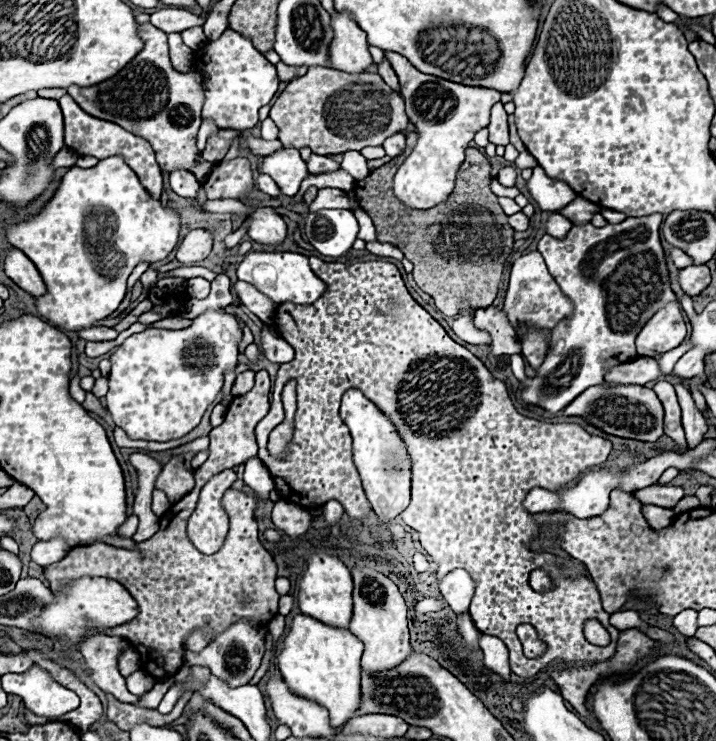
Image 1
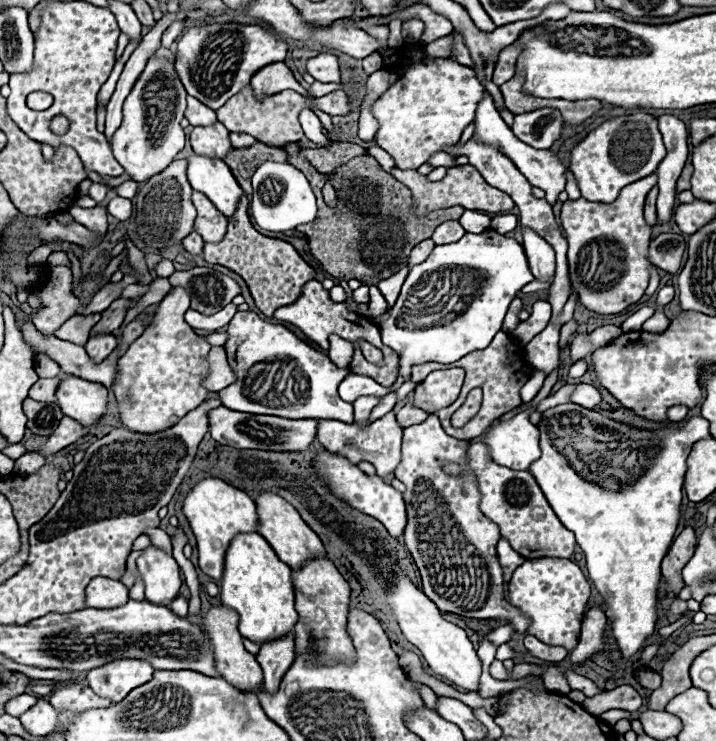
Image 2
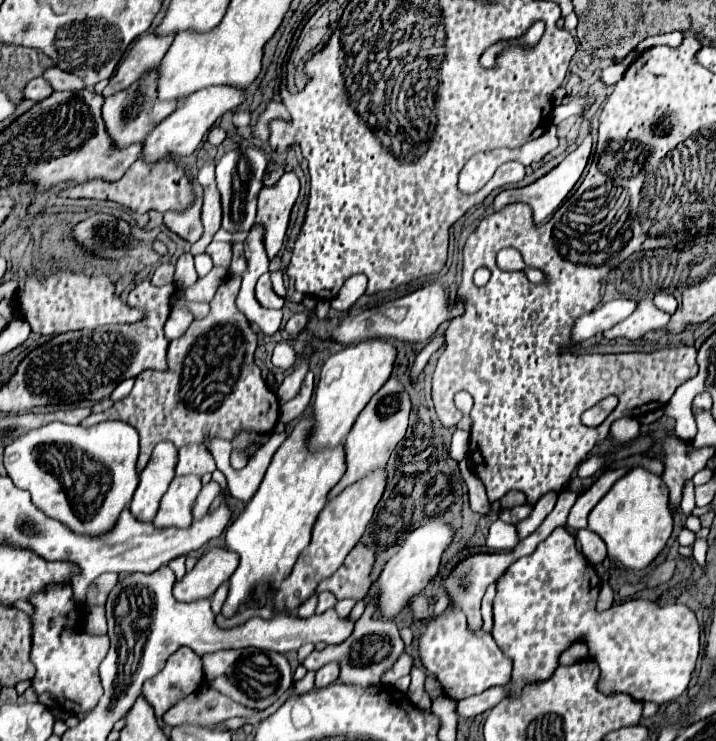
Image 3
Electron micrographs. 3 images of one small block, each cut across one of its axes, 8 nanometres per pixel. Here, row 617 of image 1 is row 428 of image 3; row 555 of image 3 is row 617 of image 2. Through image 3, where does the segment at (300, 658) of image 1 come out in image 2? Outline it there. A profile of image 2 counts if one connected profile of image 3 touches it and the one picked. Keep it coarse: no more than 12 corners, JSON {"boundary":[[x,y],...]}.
{"boundary":[[260,534],[226,552],[222,606],[244,638],[294,632],[292,570]]}

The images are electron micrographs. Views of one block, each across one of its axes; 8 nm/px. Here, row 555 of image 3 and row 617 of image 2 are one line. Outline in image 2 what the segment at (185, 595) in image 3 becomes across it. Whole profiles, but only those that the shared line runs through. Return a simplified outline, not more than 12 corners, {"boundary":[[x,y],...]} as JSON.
{"boundary":[[212,606],[202,618],[216,666],[244,694],[258,694],[262,668],[242,646],[236,614]]}

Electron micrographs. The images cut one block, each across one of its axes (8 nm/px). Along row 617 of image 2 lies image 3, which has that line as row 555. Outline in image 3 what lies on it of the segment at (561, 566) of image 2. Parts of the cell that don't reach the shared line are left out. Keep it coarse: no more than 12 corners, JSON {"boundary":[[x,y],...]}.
{"boundary":[[558,526],[496,580],[512,694],[586,640],[604,694],[666,704],[700,624],[600,578]]}

